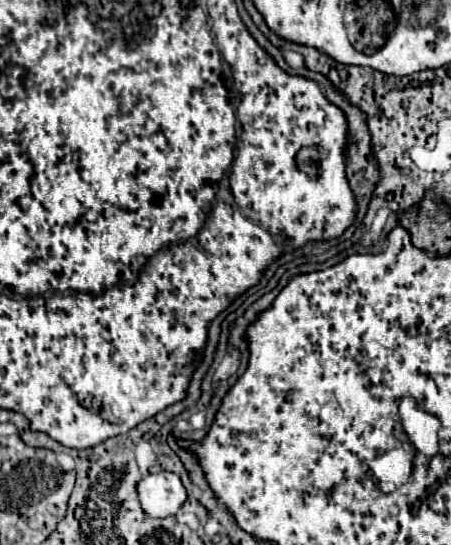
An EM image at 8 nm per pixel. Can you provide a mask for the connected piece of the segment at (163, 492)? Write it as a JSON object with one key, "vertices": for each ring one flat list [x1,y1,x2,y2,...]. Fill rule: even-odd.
{"vertices":[[158,472,142,478,138,484,138,496,146,514,152,518,168,518,178,514,186,502,186,488,178,474]]}

